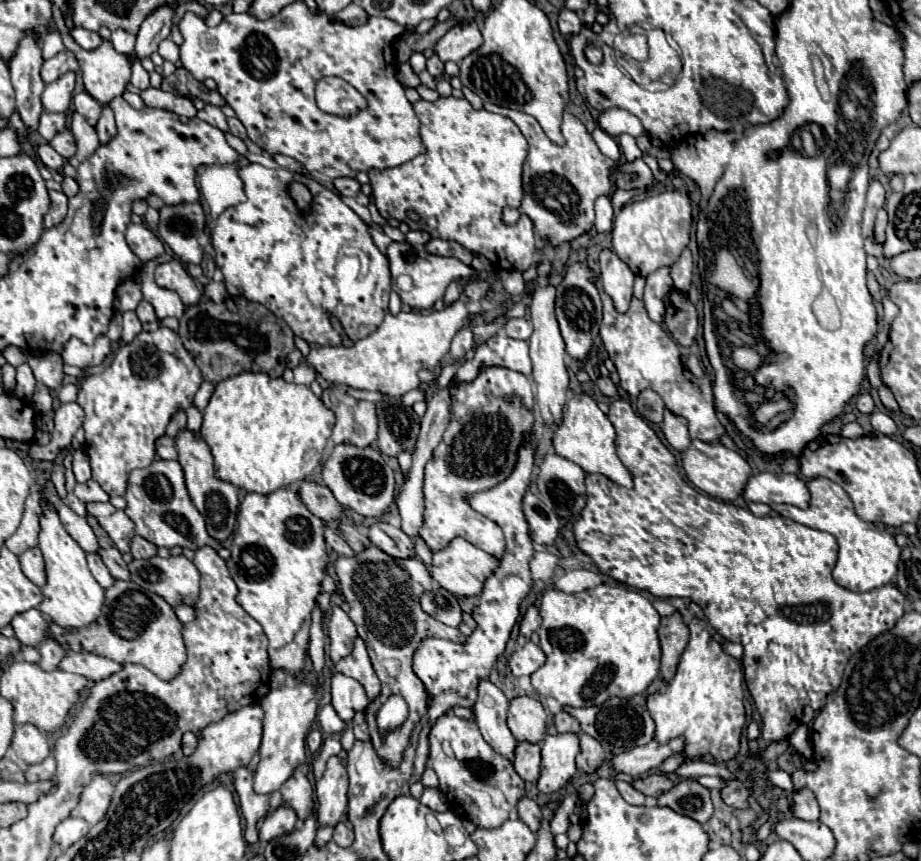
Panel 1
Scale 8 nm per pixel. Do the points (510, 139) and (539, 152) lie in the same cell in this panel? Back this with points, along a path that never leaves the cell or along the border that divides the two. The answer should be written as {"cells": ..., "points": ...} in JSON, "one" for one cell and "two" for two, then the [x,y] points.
{"cells":"two","points":[[483,109],[488,112],[503,114],[510,118],[510,120],[513,120],[527,140],[529,150],[523,167],[525,196],[519,209]]}

